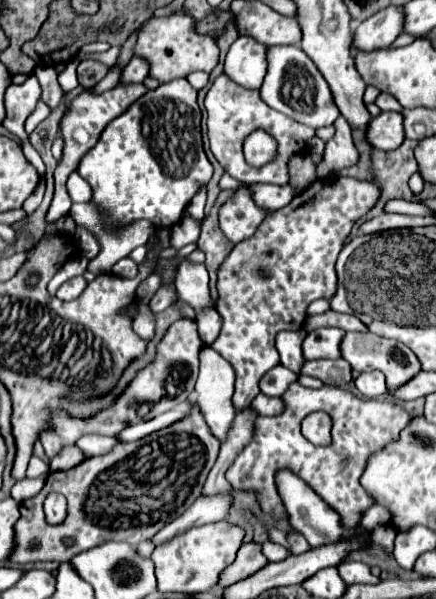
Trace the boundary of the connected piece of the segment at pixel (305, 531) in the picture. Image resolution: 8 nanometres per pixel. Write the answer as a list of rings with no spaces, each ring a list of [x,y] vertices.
[[[280,471],[278,477],[276,477],[276,483],[278,483],[278,491],[280,491],[280,497],[286,505],[286,511],[290,515],[290,525],[302,533],[308,541],[310,547],[320,547],[320,545],[328,545],[332,541],[338,541],[338,539],[346,539],[346,537],[354,537],[358,531],[356,529],[342,529],[340,525],[340,517],[336,513],[332,513],[332,509],[316,495],[312,493],[312,489],[300,479],[296,477],[294,473],[290,471]]]

